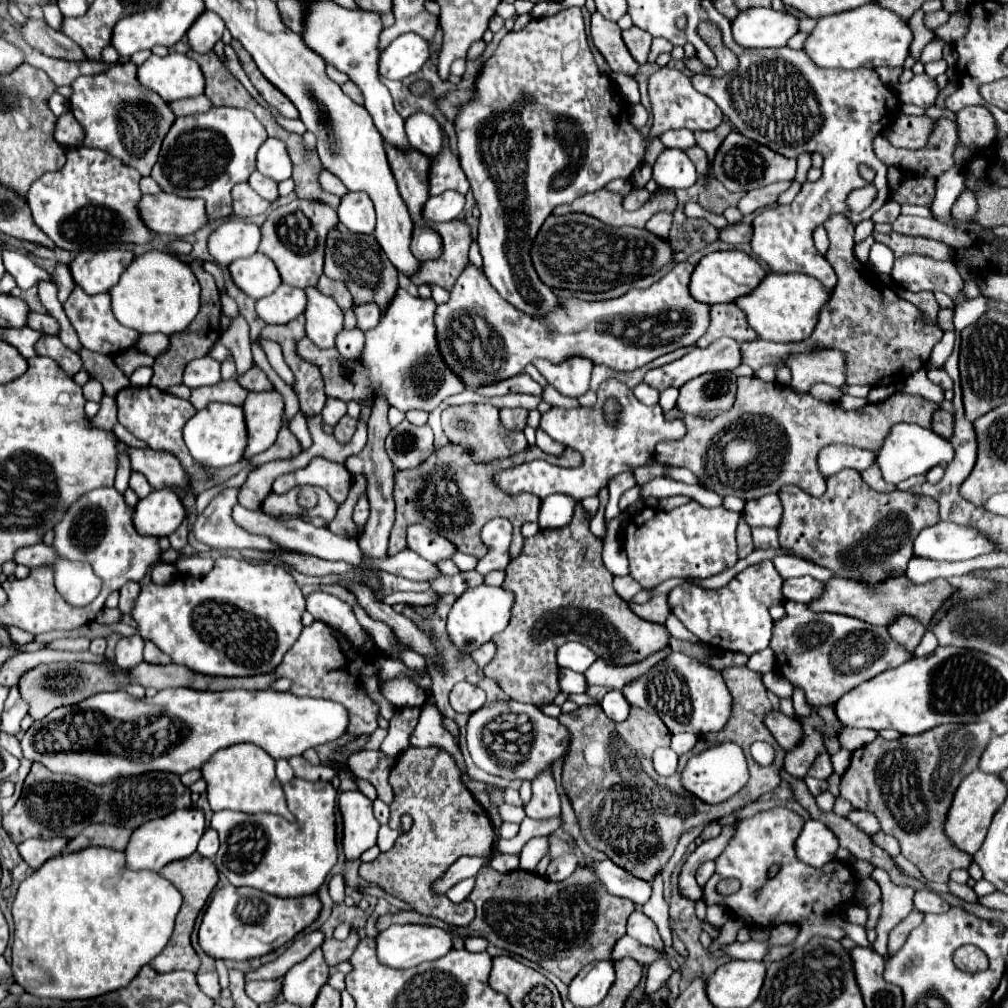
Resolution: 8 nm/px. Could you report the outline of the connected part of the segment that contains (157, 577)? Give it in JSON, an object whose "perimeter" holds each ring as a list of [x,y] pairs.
{"perimeter":[[[157,563],[153,569],[151,569],[151,577],[155,583],[167,583],[171,581],[171,577],[175,575],[175,565],[169,565],[169,563]]]}

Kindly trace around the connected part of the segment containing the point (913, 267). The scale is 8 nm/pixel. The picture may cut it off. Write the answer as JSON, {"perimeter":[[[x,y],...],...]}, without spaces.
{"perimeter":[[[909,253],[895,259],[891,277],[907,291],[943,291],[955,305],[963,303],[963,279],[953,261],[937,261],[925,255]]]}

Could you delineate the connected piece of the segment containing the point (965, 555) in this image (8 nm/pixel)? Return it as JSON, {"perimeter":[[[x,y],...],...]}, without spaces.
{"perimeter":[[[939,521],[915,539],[915,555],[937,561],[963,561],[993,551],[995,543],[983,531],[951,521]]]}

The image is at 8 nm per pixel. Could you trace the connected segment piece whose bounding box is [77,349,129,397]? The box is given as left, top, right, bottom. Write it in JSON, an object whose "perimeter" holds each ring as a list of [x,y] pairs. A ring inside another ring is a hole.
{"perimeter":[[[79,349],[77,351],[81,361],[83,361],[83,369],[93,377],[99,379],[103,385],[103,391],[111,397],[115,397],[115,393],[123,387],[127,387],[129,379],[123,375],[123,371],[117,369],[117,365],[113,363],[111,357],[107,355],[99,355],[99,353],[91,353],[87,349]]]}

